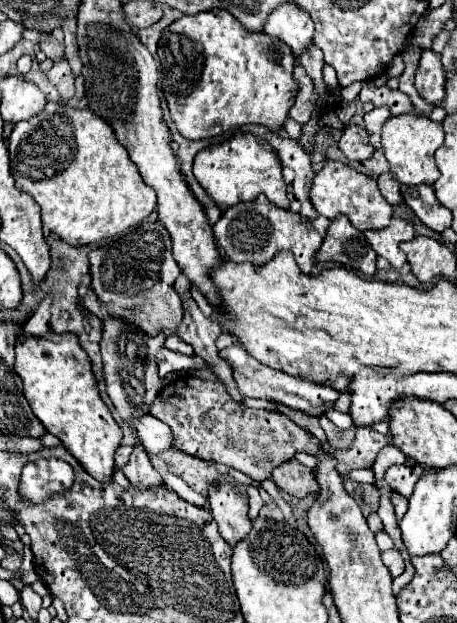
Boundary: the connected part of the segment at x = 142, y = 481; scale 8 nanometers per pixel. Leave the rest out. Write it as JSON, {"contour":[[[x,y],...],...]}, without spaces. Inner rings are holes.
{"contour":[[[136,442],[134,452],[132,452],[128,464],[122,468],[122,472],[138,488],[154,488],[154,486],[162,486],[164,484],[162,476],[152,466],[142,442]]]}

